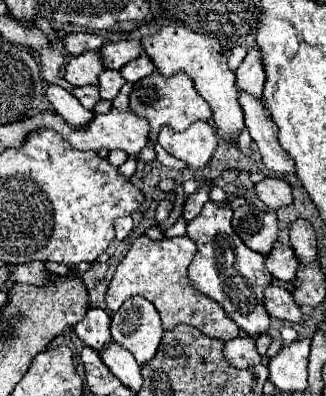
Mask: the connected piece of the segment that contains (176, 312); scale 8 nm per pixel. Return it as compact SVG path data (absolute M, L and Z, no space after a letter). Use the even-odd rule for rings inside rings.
M144 235L138 237L132 243L128 255L116 267L116 273L110 281L110 287L106 293L106 303L108 303L110 311L120 309L120 305L126 299L140 295L158 309L166 331L174 329L178 323L186 323L186 325L200 329L204 335L208 335L212 339L220 339L220 341L236 339L240 335L240 329L236 329L236 323L232 323L228 319L224 309L220 305L216 305L216 301L212 301L208 297L200 297L200 293L196 293L192 289L192 285L188 285L188 265L192 263L194 255L196 255L196 245L186 235L174 237L174 239L160 239L160 241L152 241ZM142 255L146 255L146 261L142 261ZM206 313L208 313L208 321L198 319Z

